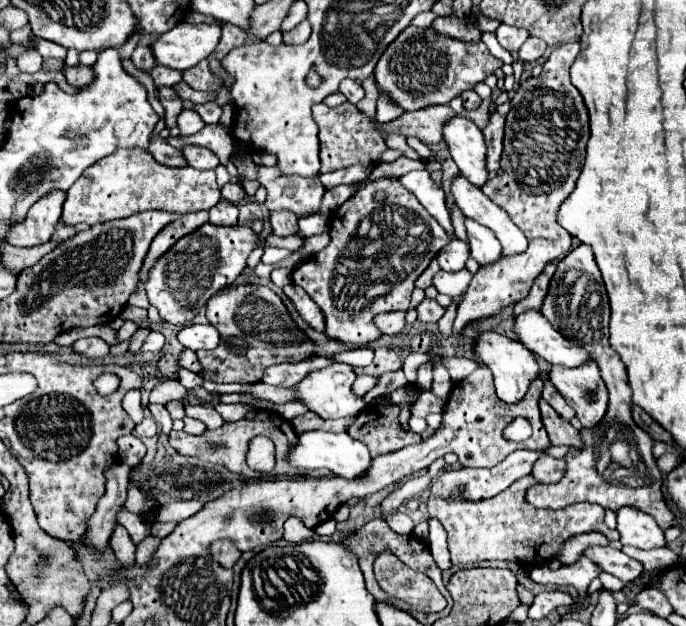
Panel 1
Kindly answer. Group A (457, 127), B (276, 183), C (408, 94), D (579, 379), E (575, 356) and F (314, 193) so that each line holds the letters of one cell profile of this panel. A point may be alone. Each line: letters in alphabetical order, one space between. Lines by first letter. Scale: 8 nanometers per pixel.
A
B F
C
D
E

